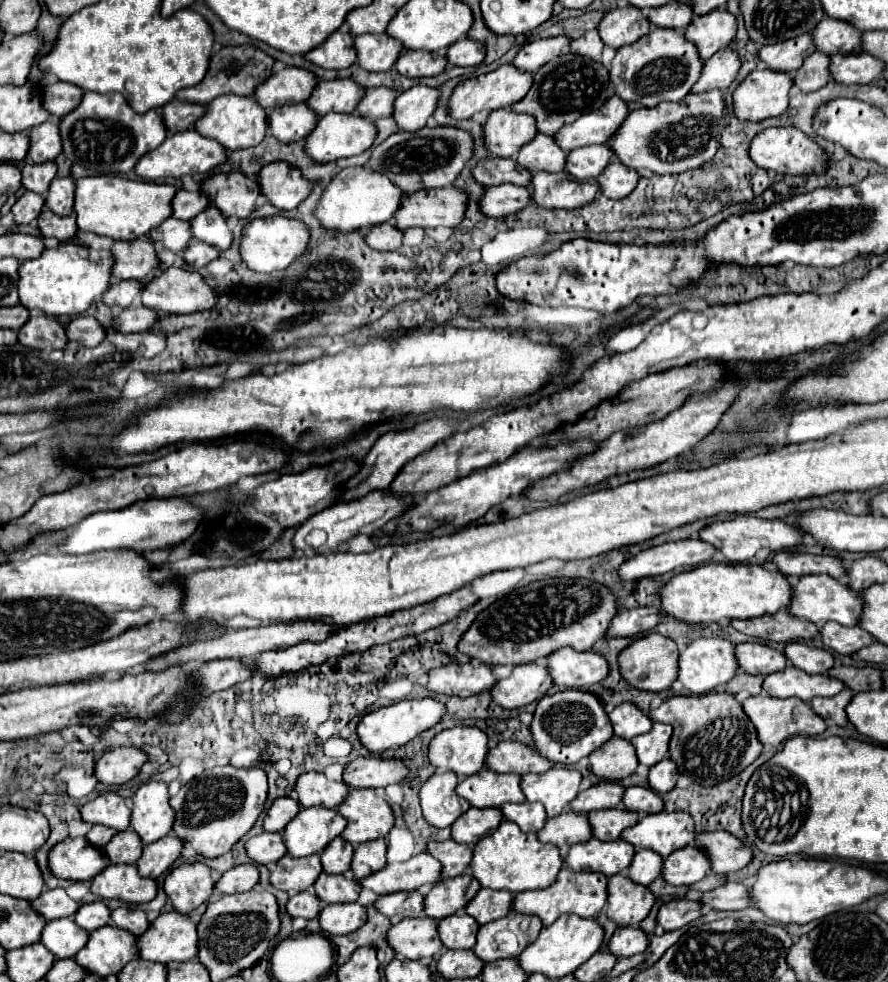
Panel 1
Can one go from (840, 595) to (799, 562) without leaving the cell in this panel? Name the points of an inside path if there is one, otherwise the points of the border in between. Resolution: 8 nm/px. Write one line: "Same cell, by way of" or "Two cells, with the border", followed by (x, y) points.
Two cells, with the border (793, 586), (796, 586), (803, 576), (815, 574), (826, 574), (830, 575), (830, 577), (834, 577), (834, 579), (839, 579), (840, 581), (848, 581)

